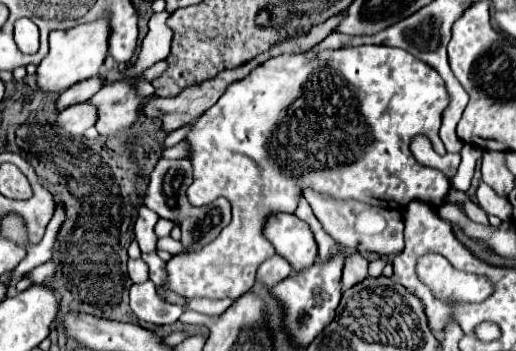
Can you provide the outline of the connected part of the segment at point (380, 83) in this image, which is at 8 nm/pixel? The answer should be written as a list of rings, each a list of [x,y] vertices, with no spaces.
[[[354,46],[354,48],[338,48],[338,50],[324,50],[324,52],[314,52],[310,48],[310,50],[298,52],[298,54],[282,54],[282,56],[266,60],[262,66],[254,68],[246,78],[232,82],[226,88],[226,92],[220,96],[220,100],[192,124],[192,128],[186,136],[192,150],[194,150],[194,154],[190,158],[194,164],[194,182],[188,188],[188,200],[192,202],[193,206],[199,207],[210,204],[218,196],[226,196],[232,202],[232,222],[220,232],[220,236],[214,242],[206,244],[202,250],[188,252],[182,256],[172,256],[172,260],[166,266],[166,270],[168,270],[166,282],[156,288],[158,296],[162,300],[166,300],[166,292],[174,292],[186,300],[194,300],[194,298],[212,298],[212,300],[214,298],[230,298],[230,300],[236,300],[236,298],[240,298],[244,292],[248,292],[254,286],[254,276],[256,276],[258,266],[274,254],[272,244],[262,236],[266,214],[270,214],[270,212],[294,213],[294,210],[298,208],[298,202],[302,198],[304,188],[328,192],[332,198],[338,198],[338,200],[356,200],[356,202],[364,202],[370,206],[382,206],[382,208],[402,210],[412,200],[426,200],[428,204],[438,208],[450,190],[450,180],[440,170],[422,166],[414,160],[414,156],[410,152],[410,138],[414,134],[424,134],[430,138],[430,142],[434,142],[434,150],[438,154],[446,154],[446,148],[444,148],[442,140],[438,138],[438,128],[442,122],[442,110],[446,110],[448,102],[450,102],[450,96],[446,94],[446,86],[442,82],[442,76],[434,68],[426,66],[422,60],[414,58],[406,50],[390,48],[390,46]]]

